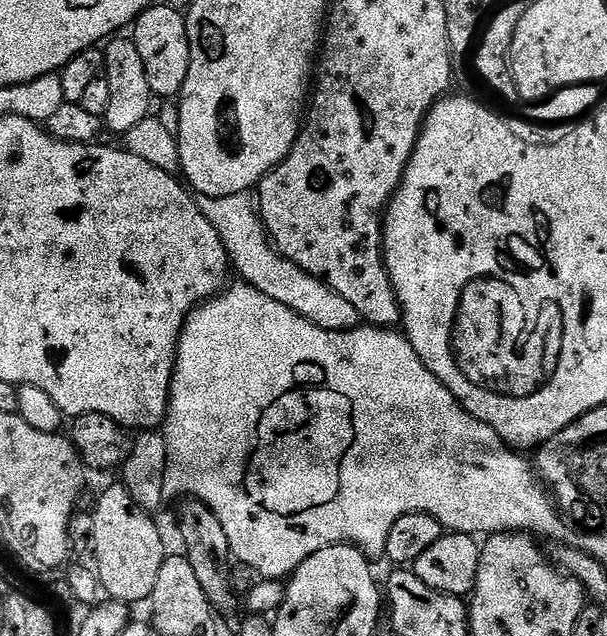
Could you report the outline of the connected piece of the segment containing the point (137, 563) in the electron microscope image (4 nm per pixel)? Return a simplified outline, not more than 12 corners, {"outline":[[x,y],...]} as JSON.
{"outline":[[123,483],[92,512],[101,589],[149,599],[166,555],[160,528]]}

